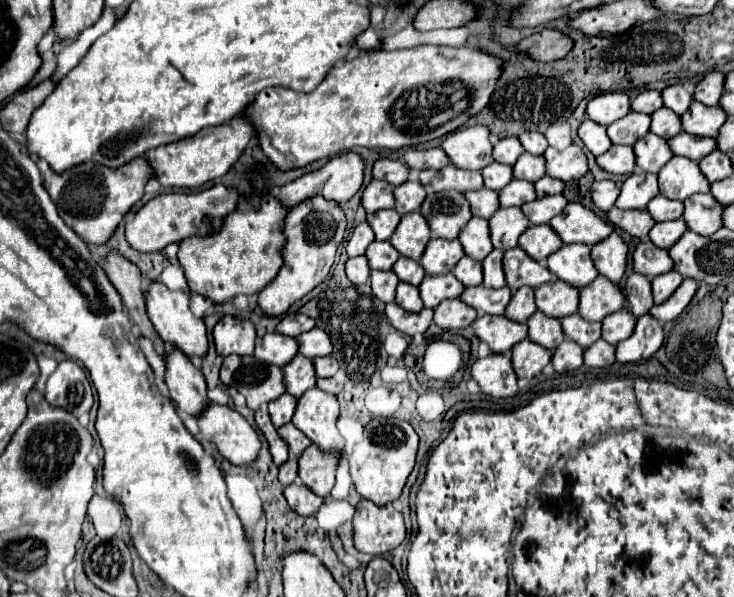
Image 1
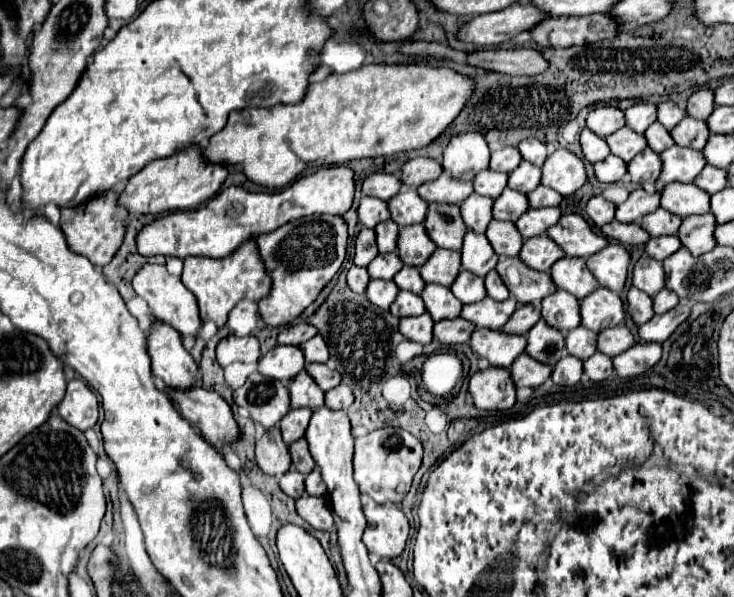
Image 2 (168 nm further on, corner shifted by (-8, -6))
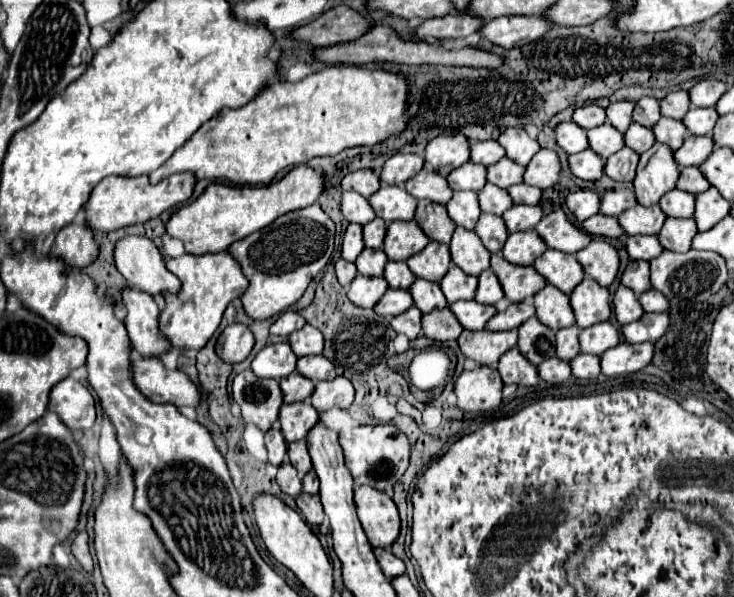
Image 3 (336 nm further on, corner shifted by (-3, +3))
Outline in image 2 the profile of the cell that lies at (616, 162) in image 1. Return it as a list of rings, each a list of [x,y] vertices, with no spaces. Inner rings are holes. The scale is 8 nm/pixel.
[[[613,154],[595,164],[595,176],[601,182],[609,182],[611,184],[611,182],[621,180],[625,174],[627,174],[627,164],[621,162],[621,158],[617,158]]]

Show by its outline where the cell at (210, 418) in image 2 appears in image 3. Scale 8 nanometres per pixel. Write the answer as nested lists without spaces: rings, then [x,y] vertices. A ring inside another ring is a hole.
[[[156,357],[132,361],[130,373],[140,393],[154,403],[172,403],[176,407],[196,407],[200,403],[198,387],[182,371],[168,371]]]

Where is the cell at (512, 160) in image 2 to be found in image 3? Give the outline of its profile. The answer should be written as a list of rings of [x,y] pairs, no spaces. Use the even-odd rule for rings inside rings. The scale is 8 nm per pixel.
[[[494,139],[490,141],[478,141],[470,145],[470,161],[480,165],[492,165],[504,157],[504,149],[496,145]]]

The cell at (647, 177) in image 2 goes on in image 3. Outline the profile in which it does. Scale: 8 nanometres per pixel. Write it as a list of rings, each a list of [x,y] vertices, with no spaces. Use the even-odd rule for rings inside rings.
[[[624,147],[618,153],[614,153],[612,157],[606,159],[604,165],[604,173],[606,177],[614,179],[614,181],[632,181],[632,177],[636,175],[636,165],[638,165],[638,153],[632,153],[632,149]]]

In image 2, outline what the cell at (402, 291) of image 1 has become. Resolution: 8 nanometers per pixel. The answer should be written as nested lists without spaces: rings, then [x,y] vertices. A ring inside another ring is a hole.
[[[399,292],[397,300],[391,304],[389,312],[393,312],[397,318],[403,318],[403,316],[421,316],[421,314],[425,314],[425,304],[421,302],[421,298],[417,294]]]

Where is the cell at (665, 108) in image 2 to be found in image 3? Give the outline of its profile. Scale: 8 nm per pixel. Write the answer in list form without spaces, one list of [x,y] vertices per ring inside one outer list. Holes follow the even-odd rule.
[[[642,97],[636,101],[632,121],[642,127],[652,127],[660,119],[660,103],[654,97]]]

